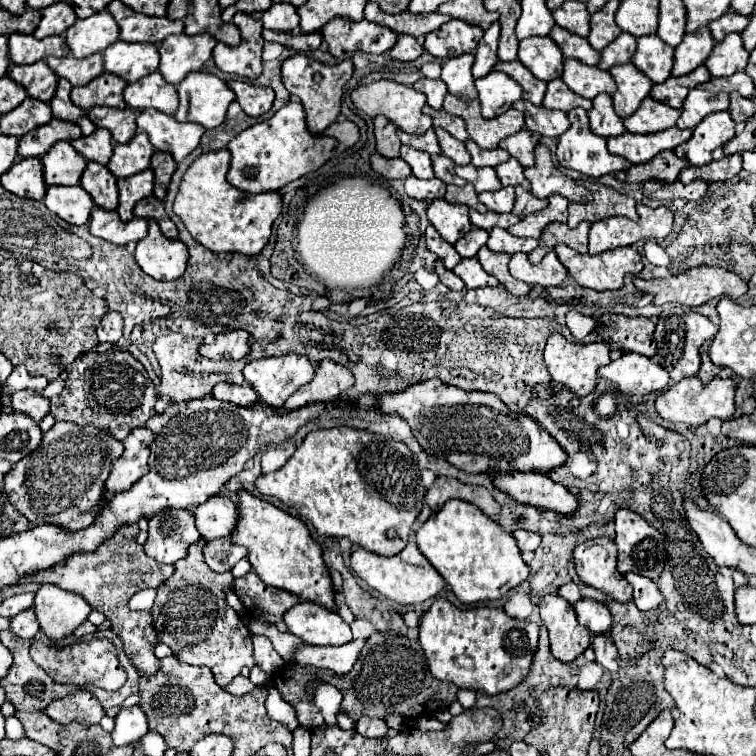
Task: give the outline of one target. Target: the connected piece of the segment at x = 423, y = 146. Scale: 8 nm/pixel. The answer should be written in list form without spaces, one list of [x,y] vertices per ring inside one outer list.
[[[430,128],[430,130],[428,130],[426,134],[422,134],[422,136],[414,136],[414,134],[406,134],[404,130],[398,130],[398,138],[402,140],[402,144],[412,146],[412,148],[416,148],[416,150],[422,150],[422,152],[428,152],[428,154],[440,154],[434,128]]]

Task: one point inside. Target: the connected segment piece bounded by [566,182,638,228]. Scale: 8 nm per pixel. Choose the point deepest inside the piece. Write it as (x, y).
(606, 201)

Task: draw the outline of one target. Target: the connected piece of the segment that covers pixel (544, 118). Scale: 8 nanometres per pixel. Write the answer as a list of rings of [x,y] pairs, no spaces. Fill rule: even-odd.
[[[518,100],[514,104],[514,108],[526,114],[526,128],[528,130],[534,130],[534,132],[548,136],[548,138],[562,136],[562,132],[566,132],[566,128],[570,126],[566,112],[560,112],[560,110],[548,110],[544,106],[526,104],[526,100]]]

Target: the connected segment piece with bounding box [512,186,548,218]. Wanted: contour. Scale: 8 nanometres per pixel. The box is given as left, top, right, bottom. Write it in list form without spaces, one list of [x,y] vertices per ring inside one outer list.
[[[516,186],[516,204],[512,208],[512,214],[524,218],[528,214],[544,210],[546,206],[548,206],[548,200],[540,200],[540,198],[532,196],[528,190],[524,190],[522,186]]]

